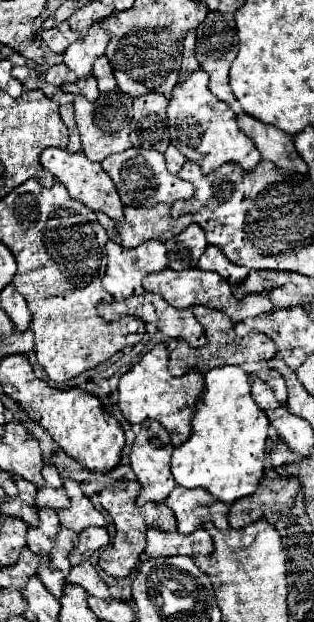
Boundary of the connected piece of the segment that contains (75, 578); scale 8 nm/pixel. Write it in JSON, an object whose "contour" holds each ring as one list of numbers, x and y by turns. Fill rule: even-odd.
{"contour":[[83,561,81,565,71,567,71,571,67,575,67,583,81,585,93,597,101,597,101,599,109,599,111,597,109,587,101,581,101,577,97,575,97,569,89,561]]}

